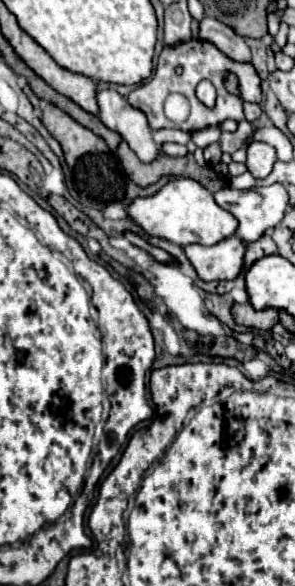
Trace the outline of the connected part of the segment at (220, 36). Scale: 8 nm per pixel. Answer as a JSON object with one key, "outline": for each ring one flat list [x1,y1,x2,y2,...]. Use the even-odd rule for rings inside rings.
{"outline":[[204,17,200,21,200,39,214,43,222,53,226,53,234,61,250,61,252,59,246,41,238,33,234,33,234,29,230,29,228,25,224,25,218,19]]}

